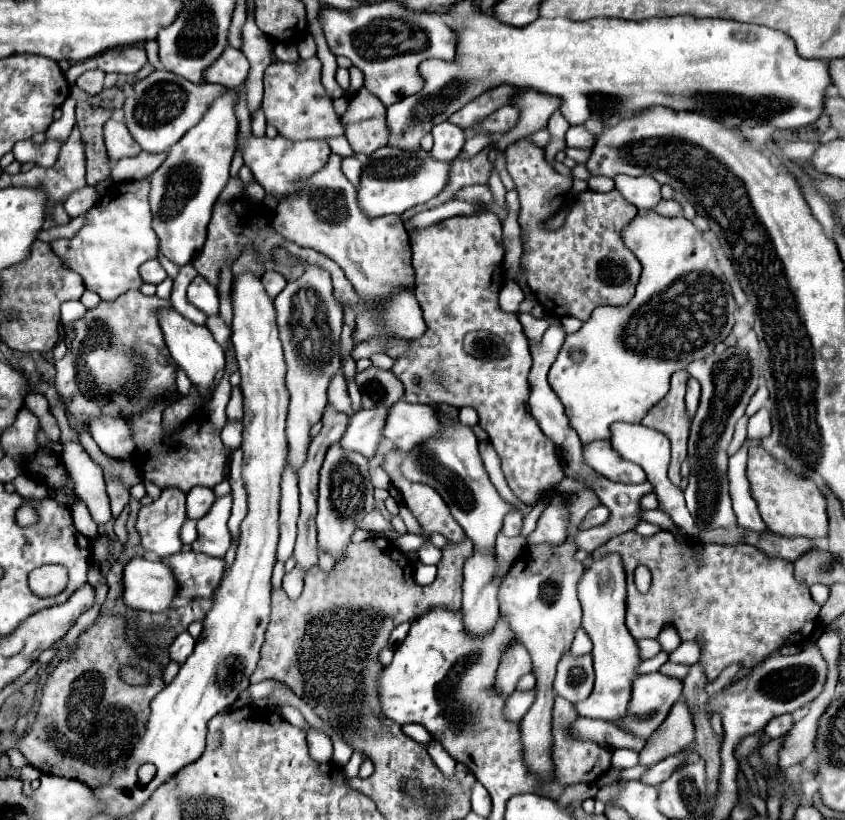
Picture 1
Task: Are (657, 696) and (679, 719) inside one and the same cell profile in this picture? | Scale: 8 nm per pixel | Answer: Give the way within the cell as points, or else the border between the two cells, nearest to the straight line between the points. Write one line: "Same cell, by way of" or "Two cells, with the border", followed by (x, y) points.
Two cells, with the border (646, 741), (662, 725), (662, 722), (666, 720), (668, 714), (671, 713), (672, 706), (681, 699)

